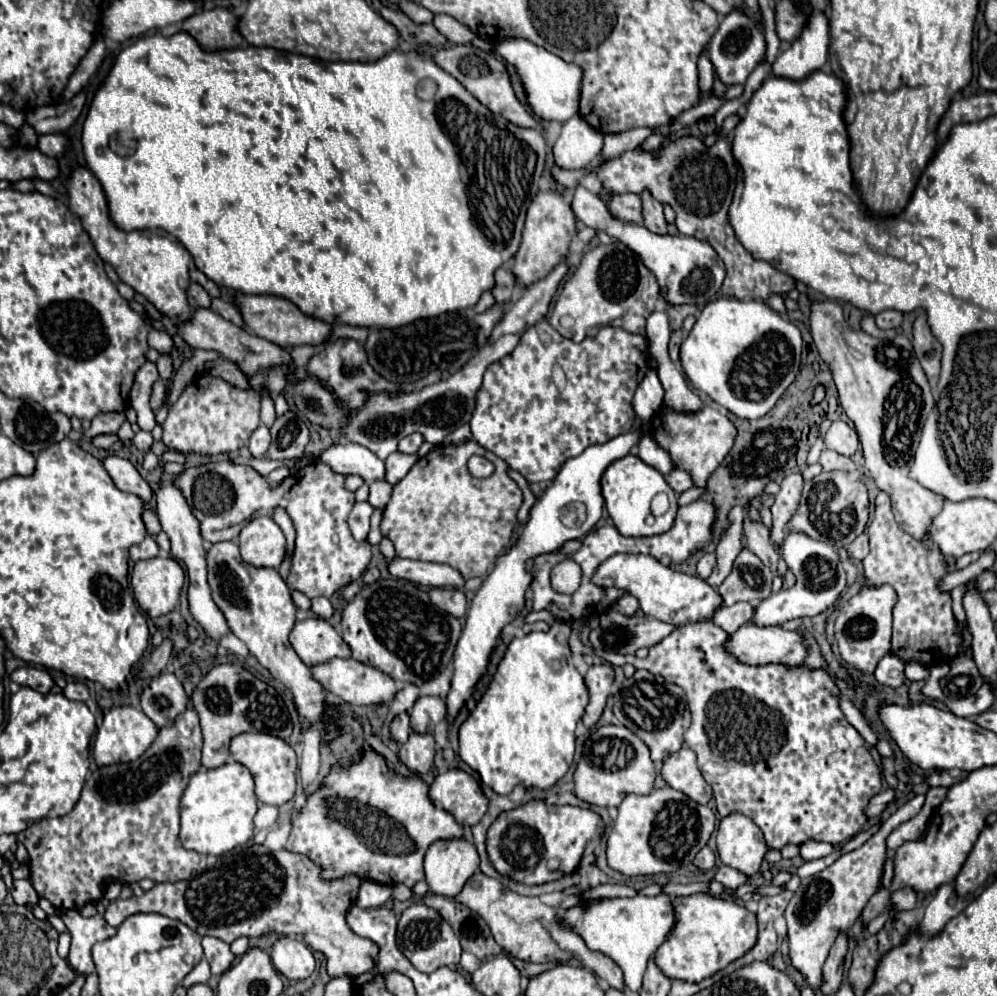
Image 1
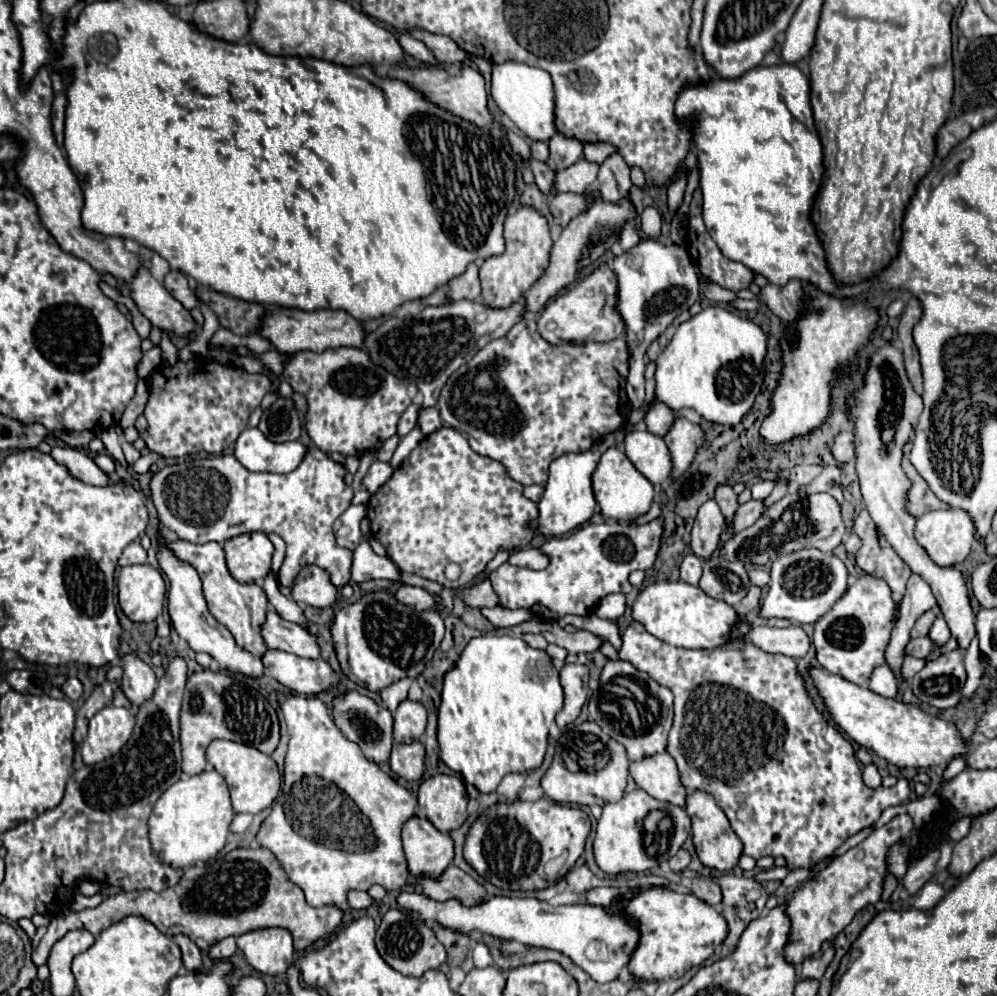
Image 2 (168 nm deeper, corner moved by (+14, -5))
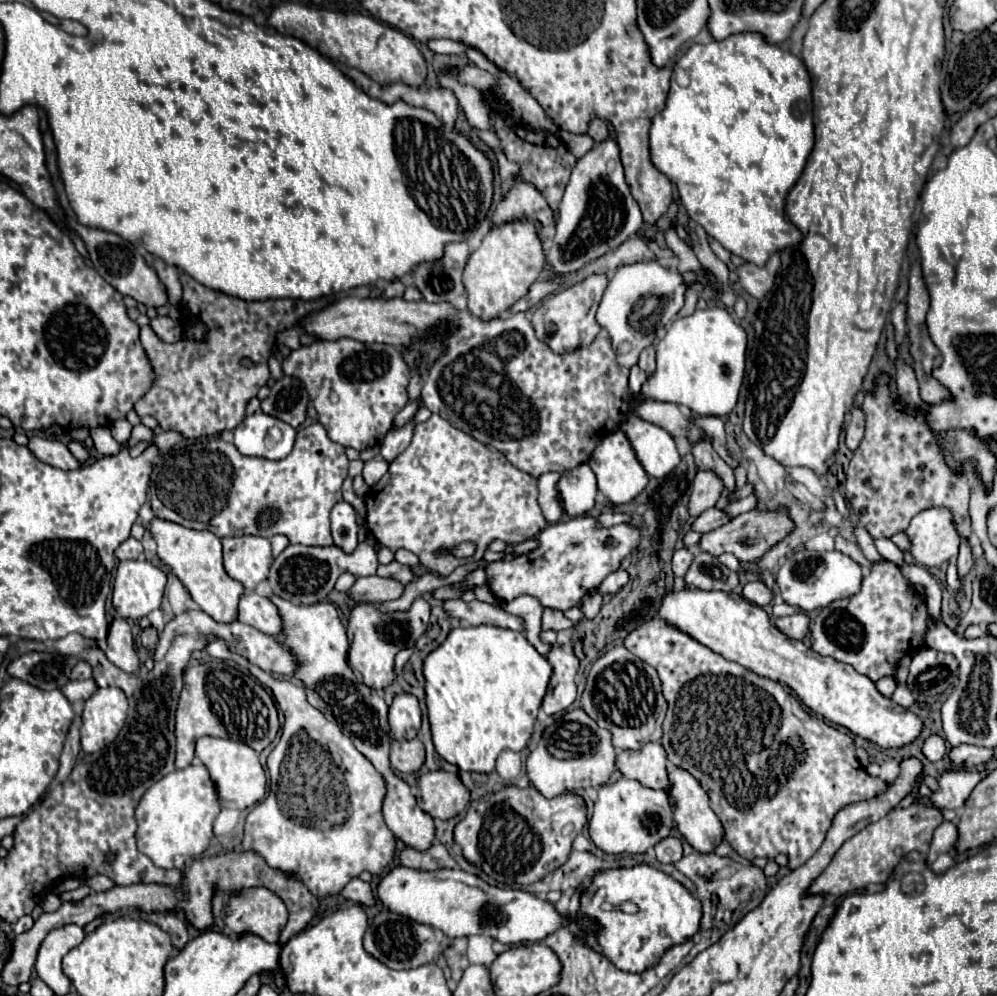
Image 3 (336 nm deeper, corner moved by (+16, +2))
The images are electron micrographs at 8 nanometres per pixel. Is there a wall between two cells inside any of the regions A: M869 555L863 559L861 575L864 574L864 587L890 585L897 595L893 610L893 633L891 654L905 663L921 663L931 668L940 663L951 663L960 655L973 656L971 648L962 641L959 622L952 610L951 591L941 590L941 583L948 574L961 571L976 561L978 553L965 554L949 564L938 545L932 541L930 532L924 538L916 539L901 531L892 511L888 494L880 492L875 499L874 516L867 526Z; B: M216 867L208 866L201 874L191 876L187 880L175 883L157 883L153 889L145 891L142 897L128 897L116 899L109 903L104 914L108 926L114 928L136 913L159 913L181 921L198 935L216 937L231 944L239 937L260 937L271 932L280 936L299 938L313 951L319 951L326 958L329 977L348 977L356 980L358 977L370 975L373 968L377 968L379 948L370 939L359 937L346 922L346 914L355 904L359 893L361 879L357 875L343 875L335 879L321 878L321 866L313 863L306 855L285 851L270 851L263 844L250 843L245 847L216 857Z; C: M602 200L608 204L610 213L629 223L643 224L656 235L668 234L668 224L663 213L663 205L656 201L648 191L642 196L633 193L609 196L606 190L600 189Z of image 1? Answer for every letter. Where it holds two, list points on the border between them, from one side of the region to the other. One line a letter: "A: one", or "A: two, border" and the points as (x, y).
A: one
B: one
C: two, border (641, 196), (642, 210), (643, 223)

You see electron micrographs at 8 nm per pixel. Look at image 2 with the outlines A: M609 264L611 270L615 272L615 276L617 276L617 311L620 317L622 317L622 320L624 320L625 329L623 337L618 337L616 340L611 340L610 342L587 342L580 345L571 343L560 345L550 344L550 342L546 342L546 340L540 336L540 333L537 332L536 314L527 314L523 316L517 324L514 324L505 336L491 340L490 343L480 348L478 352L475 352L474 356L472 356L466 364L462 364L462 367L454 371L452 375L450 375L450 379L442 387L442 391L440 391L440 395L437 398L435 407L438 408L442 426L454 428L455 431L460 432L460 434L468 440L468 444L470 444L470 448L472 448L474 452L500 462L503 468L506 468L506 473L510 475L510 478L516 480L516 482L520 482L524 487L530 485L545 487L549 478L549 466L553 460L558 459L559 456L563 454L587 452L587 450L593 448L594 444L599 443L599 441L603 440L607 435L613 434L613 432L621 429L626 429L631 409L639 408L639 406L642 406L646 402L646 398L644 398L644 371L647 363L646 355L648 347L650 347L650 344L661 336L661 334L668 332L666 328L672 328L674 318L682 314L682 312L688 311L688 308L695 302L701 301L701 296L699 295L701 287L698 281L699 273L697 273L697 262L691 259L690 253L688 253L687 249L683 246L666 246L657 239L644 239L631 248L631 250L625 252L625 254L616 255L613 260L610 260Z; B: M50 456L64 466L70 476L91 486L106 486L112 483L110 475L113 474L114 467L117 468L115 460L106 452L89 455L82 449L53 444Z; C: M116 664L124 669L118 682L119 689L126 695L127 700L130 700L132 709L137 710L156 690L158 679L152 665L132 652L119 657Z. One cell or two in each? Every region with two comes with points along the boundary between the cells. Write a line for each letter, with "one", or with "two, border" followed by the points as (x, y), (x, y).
A: two, border (623, 337), (628, 353), (628, 371), (625, 377), (624, 388), (632, 407)
B: two, border (92, 455), (91, 459), (101, 469), (110, 474)
C: one

